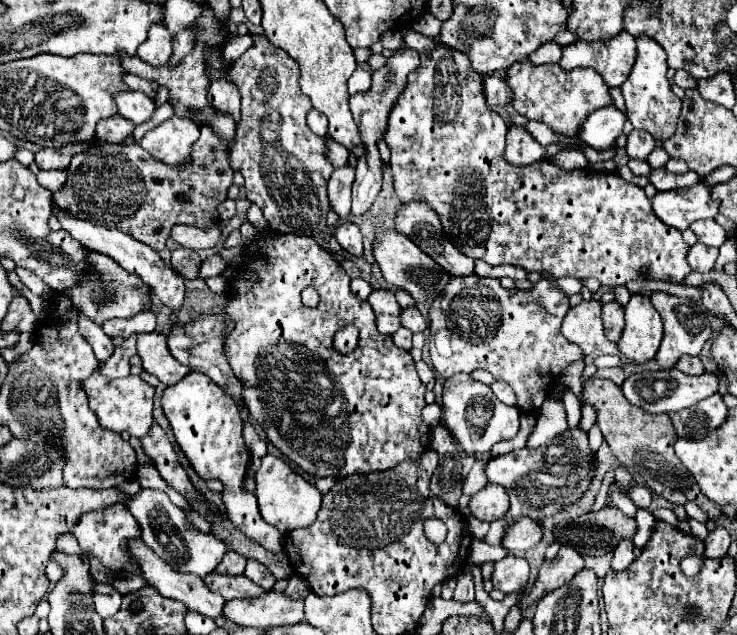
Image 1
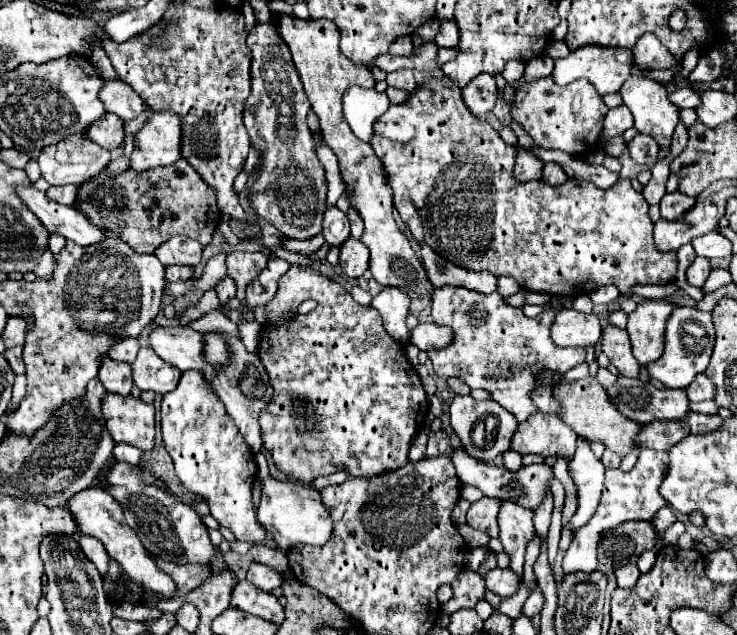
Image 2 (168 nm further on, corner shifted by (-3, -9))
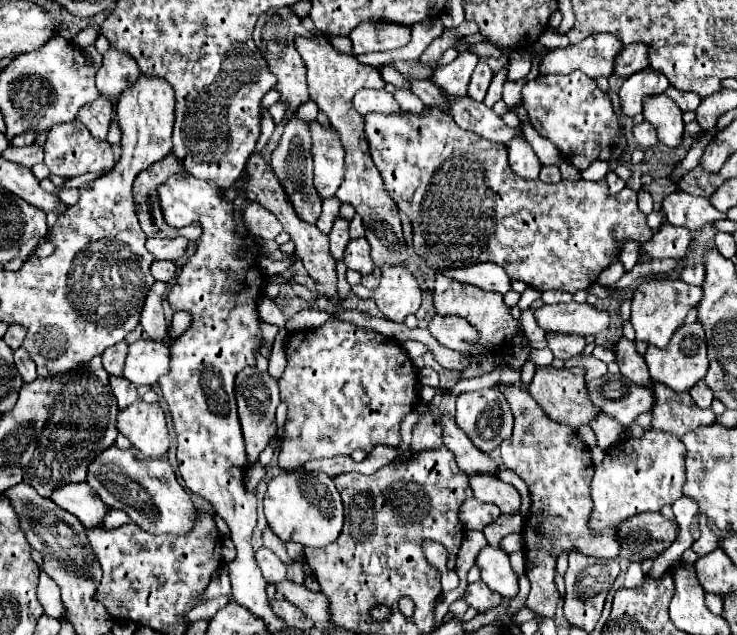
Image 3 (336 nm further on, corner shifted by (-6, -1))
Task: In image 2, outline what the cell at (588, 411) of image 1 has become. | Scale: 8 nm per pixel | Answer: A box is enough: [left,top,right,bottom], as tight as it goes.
[559,437,605,553]

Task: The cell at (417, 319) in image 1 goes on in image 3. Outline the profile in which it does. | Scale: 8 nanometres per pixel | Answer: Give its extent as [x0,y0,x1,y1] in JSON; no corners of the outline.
[428,315,478,355]

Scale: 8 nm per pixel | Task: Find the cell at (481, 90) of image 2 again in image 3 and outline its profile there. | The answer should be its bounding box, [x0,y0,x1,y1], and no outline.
[468,61,492,101]

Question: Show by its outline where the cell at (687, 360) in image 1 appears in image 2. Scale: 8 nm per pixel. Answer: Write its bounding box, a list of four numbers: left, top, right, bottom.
[687,373,715,401]

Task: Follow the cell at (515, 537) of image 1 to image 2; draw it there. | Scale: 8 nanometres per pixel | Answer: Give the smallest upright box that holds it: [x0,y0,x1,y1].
[499,501,535,577]

